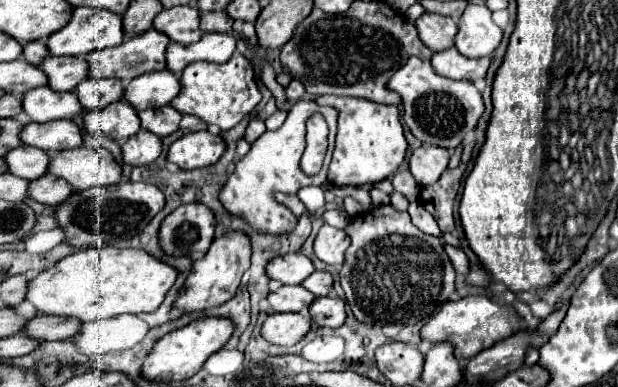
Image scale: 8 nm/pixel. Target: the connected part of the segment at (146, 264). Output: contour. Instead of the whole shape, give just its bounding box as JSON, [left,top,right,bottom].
[26,245,178,323]

